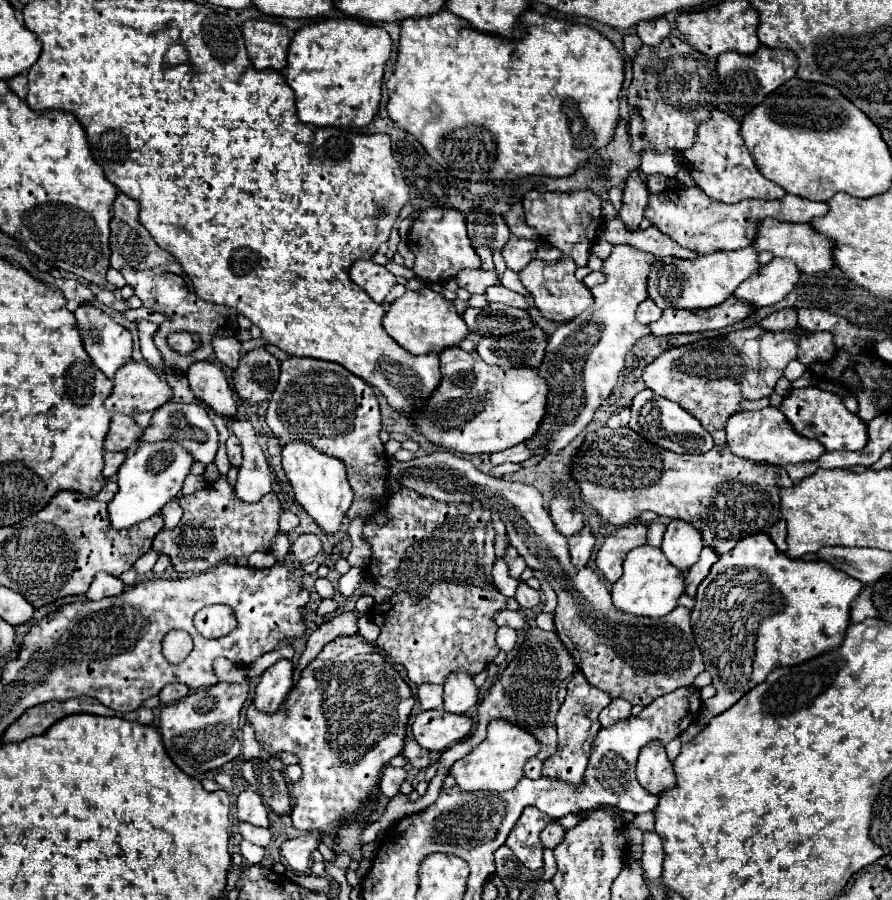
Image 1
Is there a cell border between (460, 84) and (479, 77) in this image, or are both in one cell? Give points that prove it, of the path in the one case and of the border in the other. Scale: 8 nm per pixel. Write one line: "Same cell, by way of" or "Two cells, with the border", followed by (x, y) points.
Same cell, by way of (464, 92)

